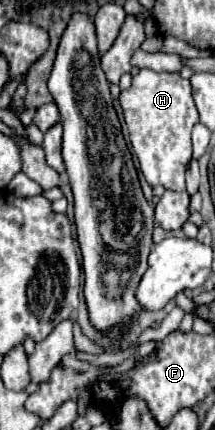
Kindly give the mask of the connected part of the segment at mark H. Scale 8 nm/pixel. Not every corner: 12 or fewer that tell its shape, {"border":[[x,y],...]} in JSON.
{"border":[[141,69],[121,91],[147,183],[185,191],[189,81]]}

